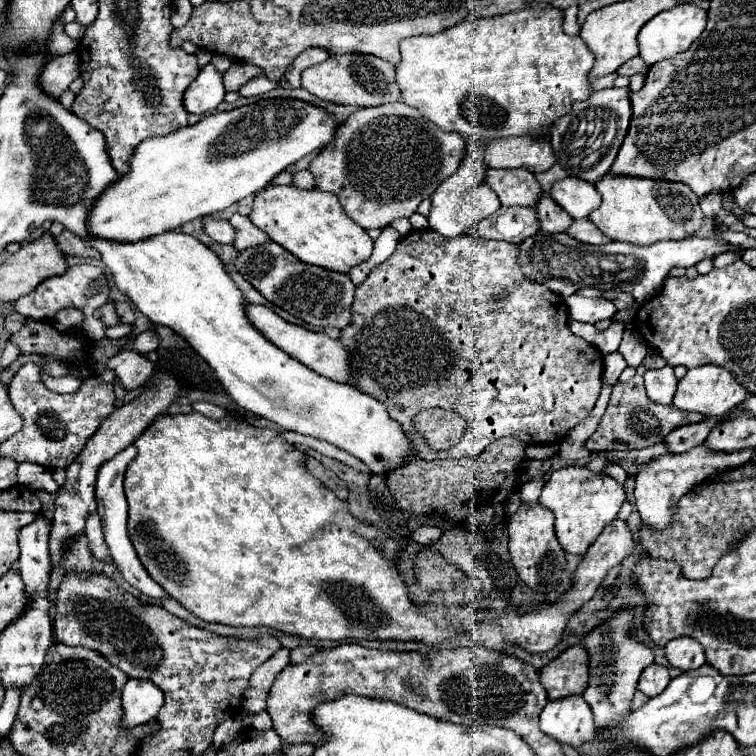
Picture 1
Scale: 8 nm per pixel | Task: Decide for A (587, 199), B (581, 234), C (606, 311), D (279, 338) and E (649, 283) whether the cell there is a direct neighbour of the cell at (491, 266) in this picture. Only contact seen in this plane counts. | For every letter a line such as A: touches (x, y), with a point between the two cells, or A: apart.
A: apart
B: apart
C: touches (566, 307)
D: touches (349, 361)
E: touches (531, 279)

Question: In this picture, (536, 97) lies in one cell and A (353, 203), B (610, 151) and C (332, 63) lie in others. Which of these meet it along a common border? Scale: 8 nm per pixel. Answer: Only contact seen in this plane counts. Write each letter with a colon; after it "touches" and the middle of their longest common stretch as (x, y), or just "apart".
A: touches (431, 121)
B: touches (568, 112)
C: touches (397, 83)

